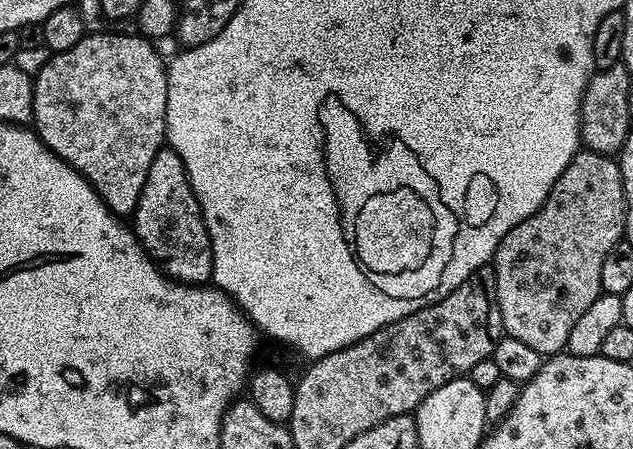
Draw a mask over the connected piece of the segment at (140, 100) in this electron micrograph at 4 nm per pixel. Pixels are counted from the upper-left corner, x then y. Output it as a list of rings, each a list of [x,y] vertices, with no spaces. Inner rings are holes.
[[[89,32],[70,51],[52,53],[49,61],[36,72],[33,80],[33,113],[31,124],[34,132],[44,146],[54,155],[58,155],[69,165],[82,174],[94,187],[94,191],[100,200],[117,215],[135,214],[136,204],[142,195],[142,187],[146,183],[146,171],[150,171],[150,163],[154,163],[154,155],[158,155],[160,149],[165,148],[166,134],[166,99],[168,98],[168,71],[165,58],[160,58],[156,54],[156,49],[151,40],[143,35],[131,37],[128,33],[92,33]]]

